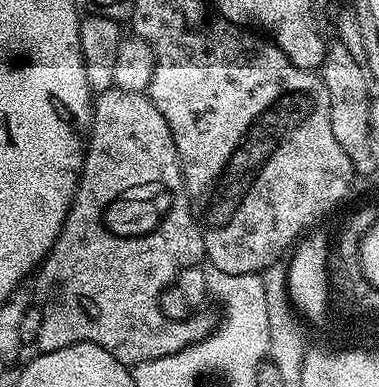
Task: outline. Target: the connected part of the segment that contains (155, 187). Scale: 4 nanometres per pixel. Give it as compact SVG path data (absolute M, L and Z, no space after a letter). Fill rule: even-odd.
M112 86L97 94L92 103L92 128L86 142L84 166L72 206L54 247L35 274L36 293L40 296L38 308L42 315L35 345L42 353L49 353L78 343L90 343L102 347L102 351L110 351L114 359L129 367L190 347L192 344L185 339L178 321L162 315L160 297L175 286L176 278L184 270L197 268L204 260L204 232L192 211L188 192L184 190L184 172L180 169L178 151L170 127L166 119L162 119L162 111L158 111L152 98L144 93ZM155 193L165 193L168 206L164 209L164 218L149 233L128 233L123 237L104 225L118 207L144 205Z

